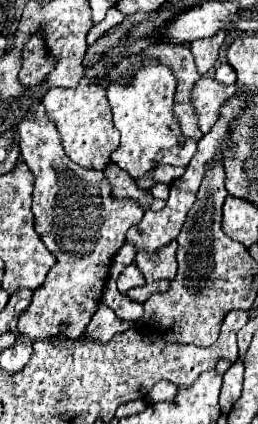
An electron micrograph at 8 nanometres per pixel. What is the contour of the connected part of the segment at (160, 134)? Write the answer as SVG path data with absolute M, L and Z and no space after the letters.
M155 59L141 61L141 67L131 77L129 85L109 83L107 97L113 109L113 125L121 133L121 145L115 149L111 163L127 171L131 177L141 177L159 165L187 167L195 155L197 145L193 139L187 139L185 147L179 147L177 143L182 131L173 112L176 87L171 67Z

